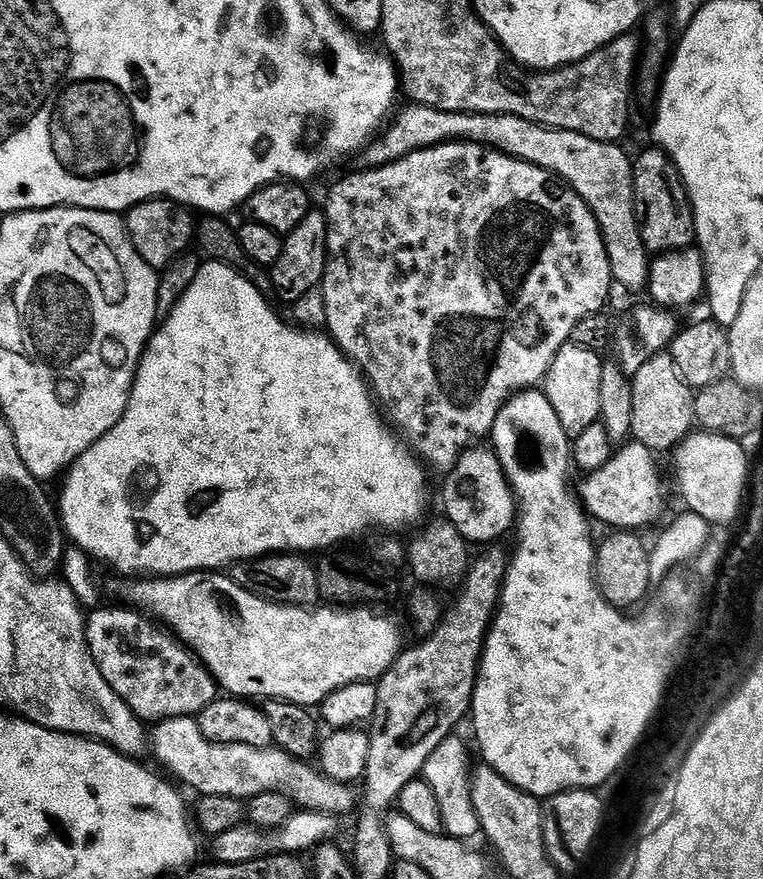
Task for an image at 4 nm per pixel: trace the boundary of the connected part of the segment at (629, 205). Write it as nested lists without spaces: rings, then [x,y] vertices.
[[[411,106],[400,117],[396,125],[384,136],[384,144],[377,146],[368,156],[380,162],[394,161],[410,152],[422,148],[434,148],[437,144],[464,141],[491,145],[495,151],[505,152],[529,164],[539,164],[551,170],[567,187],[588,203],[588,208],[600,227],[600,233],[610,258],[612,279],[617,285],[640,292],[650,284],[650,253],[640,240],[640,223],[636,220],[636,178],[634,164],[619,143],[603,144],[591,140],[581,132],[536,128],[533,121],[522,116],[507,114],[469,114],[467,112],[439,112],[437,108]]]

